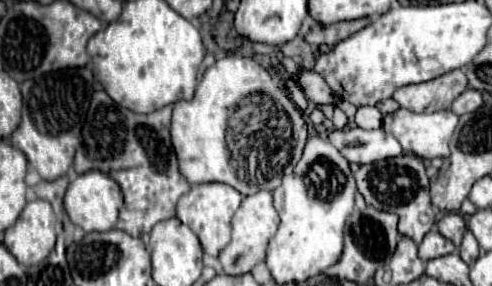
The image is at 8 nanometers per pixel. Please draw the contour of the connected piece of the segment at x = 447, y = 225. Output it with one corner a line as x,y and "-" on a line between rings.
446,214
446,216
442,216
442,218
438,220
436,226
438,226
438,232
440,232
446,240
450,240
456,248
460,246
462,234
464,234
464,230
466,230
466,224
464,224
462,216
458,216
458,214

